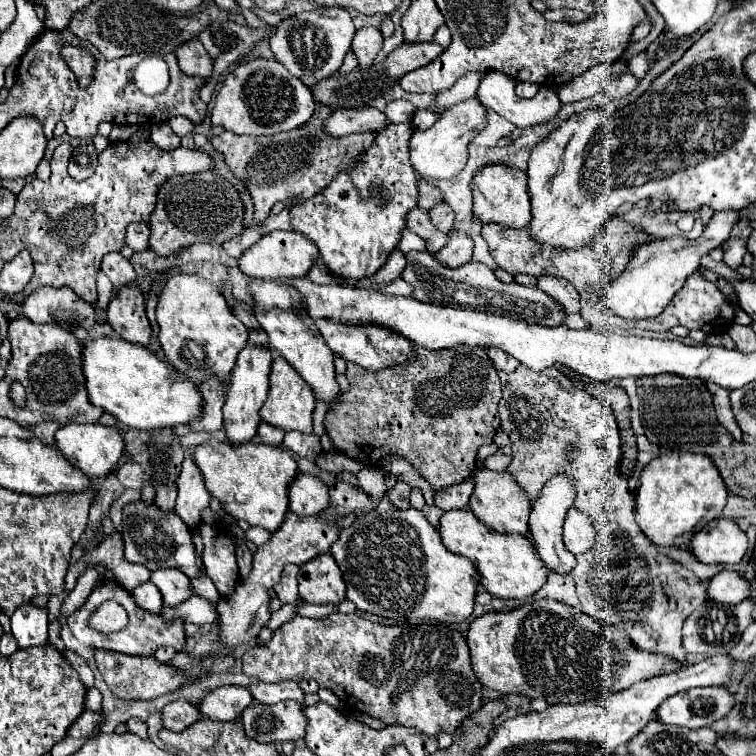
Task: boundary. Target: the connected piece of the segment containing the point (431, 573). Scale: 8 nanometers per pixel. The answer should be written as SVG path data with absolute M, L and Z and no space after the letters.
M416 508L408 510L388 510L388 512L366 512L350 528L340 530L330 554L342 570L346 582L346 598L356 604L358 610L370 612L384 618L404 618L404 620L440 620L446 624L456 624L466 620L474 610L476 588L480 574L474 564L458 554L446 550L440 540L438 530L424 518Z

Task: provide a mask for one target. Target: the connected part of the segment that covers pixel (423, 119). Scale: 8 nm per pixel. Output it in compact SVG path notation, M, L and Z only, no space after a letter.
M416 110L412 124L418 130L428 130L436 120L438 120L438 114L434 110Z

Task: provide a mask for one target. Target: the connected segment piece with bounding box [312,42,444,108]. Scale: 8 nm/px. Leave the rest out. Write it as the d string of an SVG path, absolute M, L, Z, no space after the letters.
M426 42L426 44L402 44L398 46L382 64L378 66L370 66L366 70L358 70L354 68L348 76L338 76L334 74L332 78L326 78L322 82L318 82L316 86L312 86L312 94L318 102L324 102L332 108L366 108L368 100L374 100L376 96L382 96L384 92L388 92L392 88L392 84L396 84L404 74L408 74L410 70L422 68L430 62L434 62L434 58L438 58L438 54L442 54L444 48L438 46L436 42Z

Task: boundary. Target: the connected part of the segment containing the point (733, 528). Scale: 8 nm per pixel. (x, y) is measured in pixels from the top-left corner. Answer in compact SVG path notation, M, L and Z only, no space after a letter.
M718 518L692 538L692 552L704 564L738 564L748 550L748 538L734 520Z

